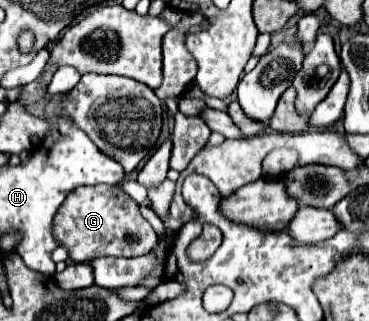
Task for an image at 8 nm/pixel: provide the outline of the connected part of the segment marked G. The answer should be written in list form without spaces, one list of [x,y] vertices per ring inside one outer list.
[[[81,186],[71,192],[55,216],[55,238],[67,246],[73,262],[91,262],[99,256],[135,258],[149,254],[157,244],[157,234],[139,212],[139,204],[121,186]]]

